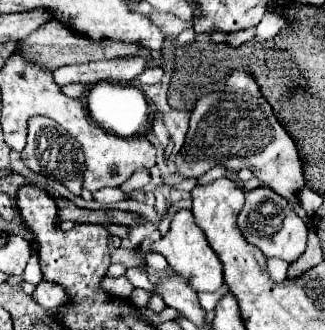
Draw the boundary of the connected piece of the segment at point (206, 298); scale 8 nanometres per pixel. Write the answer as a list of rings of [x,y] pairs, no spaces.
[[[221,286],[221,290],[217,290],[217,292],[201,292],[201,294],[199,294],[199,304],[201,304],[201,308],[203,308],[205,312],[211,312],[211,310],[215,308],[215,304],[217,304],[217,298],[221,298],[221,294],[227,294],[227,292],[229,292],[227,286]]]

